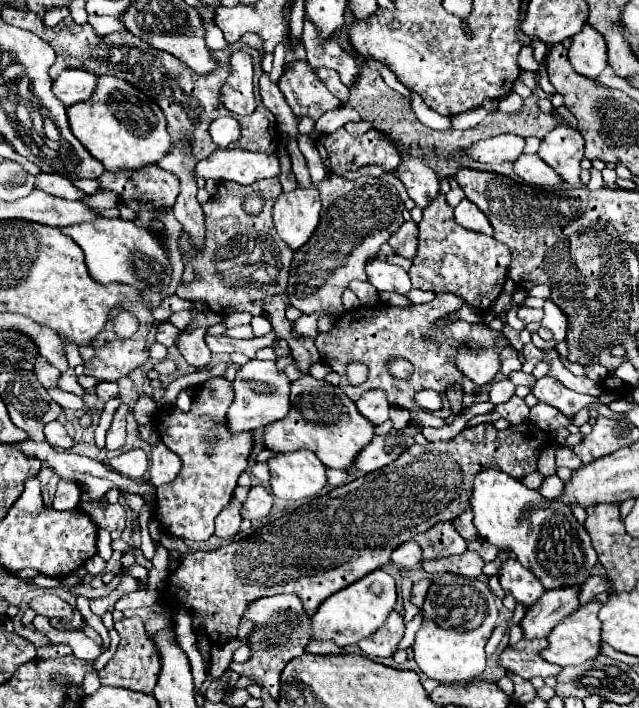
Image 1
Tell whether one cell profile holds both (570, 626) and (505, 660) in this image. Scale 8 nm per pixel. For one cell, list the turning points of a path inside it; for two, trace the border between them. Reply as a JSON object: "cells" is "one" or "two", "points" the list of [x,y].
{"cells":"two","points":[[547,639],[548,647],[545,647],[542,651],[539,651],[540,656],[546,662],[551,662],[553,665],[558,665],[562,667]]}

